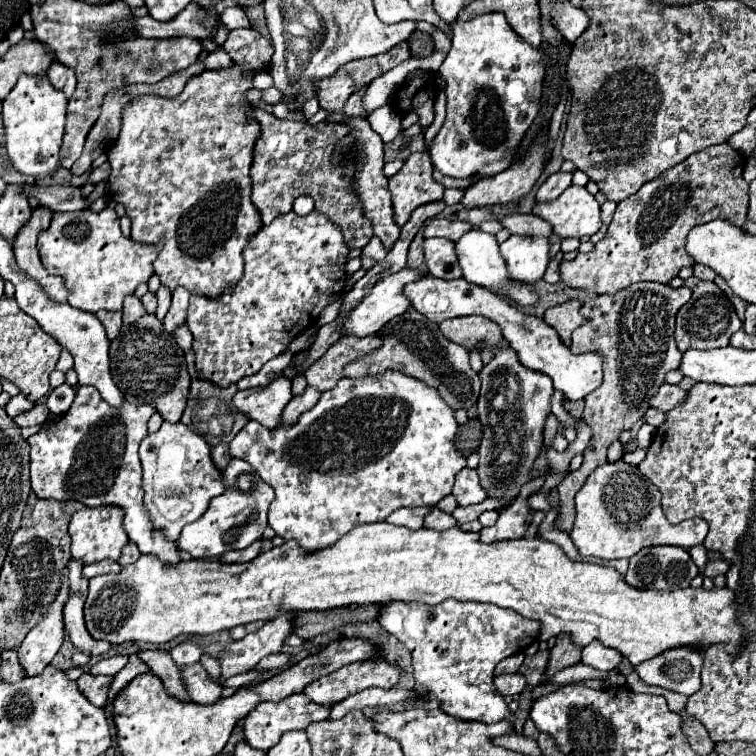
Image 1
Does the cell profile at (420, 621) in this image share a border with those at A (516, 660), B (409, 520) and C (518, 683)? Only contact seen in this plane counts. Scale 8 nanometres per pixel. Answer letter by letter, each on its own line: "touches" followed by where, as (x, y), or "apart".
A: touches (505, 658)
B: apart
C: touches (496, 688)

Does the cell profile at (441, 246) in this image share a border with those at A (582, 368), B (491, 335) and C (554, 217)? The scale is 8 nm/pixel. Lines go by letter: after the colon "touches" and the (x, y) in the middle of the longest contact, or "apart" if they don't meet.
A: touches (442, 278)
B: apart
C: apart

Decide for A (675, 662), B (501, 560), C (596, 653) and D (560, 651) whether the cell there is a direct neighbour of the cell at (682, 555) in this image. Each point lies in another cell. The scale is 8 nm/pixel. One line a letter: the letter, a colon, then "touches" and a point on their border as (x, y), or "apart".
A: apart
B: touches (653, 588)
C: apart
D: apart

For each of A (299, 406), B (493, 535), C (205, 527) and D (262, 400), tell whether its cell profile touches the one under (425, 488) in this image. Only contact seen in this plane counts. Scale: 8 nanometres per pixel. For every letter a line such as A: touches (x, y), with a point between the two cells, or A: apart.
A: touches (301, 413)
B: apart
C: touches (261, 480)
D: touches (259, 423)

